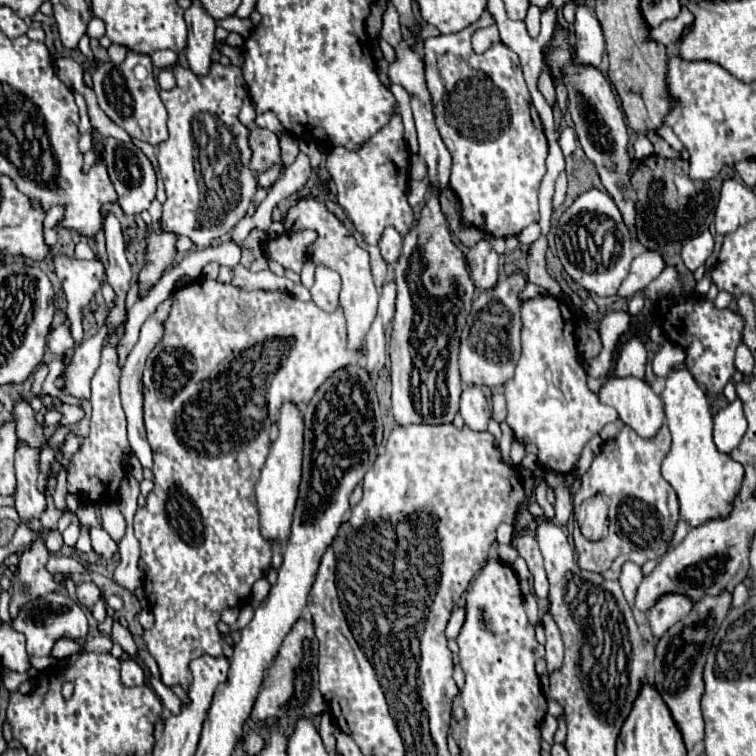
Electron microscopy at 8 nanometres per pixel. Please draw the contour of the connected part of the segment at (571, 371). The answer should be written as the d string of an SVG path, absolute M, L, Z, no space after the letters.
M538 296L522 304L522 356L512 380L504 384L504 396L508 400L508 426L522 442L532 442L538 448L538 462L550 472L570 474L582 454L586 442L596 436L602 426L614 422L618 412L612 406L600 404L598 396L586 384L586 372L578 360L574 342L574 316L566 304L552 296Z

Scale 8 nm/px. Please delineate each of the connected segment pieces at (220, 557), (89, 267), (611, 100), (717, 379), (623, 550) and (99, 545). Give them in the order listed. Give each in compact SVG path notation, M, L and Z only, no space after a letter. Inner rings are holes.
M198 278L182 288L176 288L172 294L172 308L170 316L164 322L164 334L162 340L156 344L156 348L150 352L144 368L144 424L148 432L148 442L154 454L154 490L146 498L146 506L138 508L134 516L134 536L140 542L142 548L142 560L146 562L146 578L144 578L144 594L148 598L148 604L156 616L156 624L152 630L144 632L144 640L148 642L148 652L156 660L160 668L162 682L166 686L180 684L184 690L190 684L190 660L210 654L210 656L220 656L222 654L222 634L218 632L216 624L220 620L220 612L226 608L238 608L244 606L250 600L252 586L256 580L264 578L266 570L272 566L272 550L270 542L262 536L260 532L260 514L256 506L256 496L254 496L254 486L260 478L260 468L268 456L270 450L270 440L268 440L268 430L270 424L278 420L278 410L272 410L282 406L284 400L296 400L308 404L314 392L320 388L320 384L338 368L344 368L346 364L364 364L366 350L350 350L348 348L348 334L346 334L346 318L344 318L344 308L338 306L334 312L324 312L320 310L312 300L302 302L294 298L292 294L284 292L270 292L270 290L240 290L234 284L220 284L218 280L206 280ZM280 372L280 390L272 390L272 384L276 384L276 376ZM216 384L216 392L208 392L208 388Z
M56 256L54 258L56 274L62 282L68 308L66 314L72 322L70 334L74 344L82 342L82 310L90 304L96 290L100 288L100 282L106 280L106 270L100 258L92 260L76 260L68 256Z
M560 30L544 50L544 60L550 62L554 78L558 76L560 68L566 68L566 88L568 88L568 100L570 100L570 114L574 120L574 128L580 140L580 146L588 160L596 166L596 172L600 176L600 182L604 190L610 194L614 204L618 206L626 226L630 230L636 228L636 192L630 184L630 164L636 160L628 150L628 134L626 124L622 118L622 112L616 104L614 92L610 88L610 82L600 74L598 68L578 68L574 58L570 58L570 48L566 44L566 30Z
M666 266L664 272L652 280L644 288L644 296L658 304L662 316L664 316L664 334L674 344L680 344L686 350L686 364L690 372L694 374L696 382L702 384L708 394L720 396L724 386L732 380L736 366L734 366L734 354L736 348L742 344L742 332L744 332L744 318L734 312L732 308L716 308L714 300L708 300L706 296L698 298L686 298L682 302L676 302L678 296L682 296L682 280L676 266Z
M662 424L658 434L650 440L640 438L630 426L606 442L600 454L594 458L588 472L580 478L580 488L574 494L574 506L580 506L586 498L606 494L610 498L610 532L604 540L586 540L578 526L574 526L574 546L578 552L578 566L582 570L598 572L604 578L618 578L620 566L626 560L644 564L666 552L678 522L678 498L674 488L662 478L660 464L670 450L670 432Z
M94 528L90 531L93 549L102 557L109 559L118 550L117 543L108 535L103 528Z

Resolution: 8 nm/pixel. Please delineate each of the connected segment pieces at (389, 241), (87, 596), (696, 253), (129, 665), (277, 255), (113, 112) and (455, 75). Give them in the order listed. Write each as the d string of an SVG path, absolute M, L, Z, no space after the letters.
M386 228L380 242L378 242L378 246L380 246L382 258L388 264L394 264L402 254L402 234L396 228Z
M84 582L76 588L76 596L78 596L78 602L82 606L92 608L100 600L100 588L94 582Z
M704 232L698 238L690 240L682 248L682 260L684 260L686 268L692 270L692 272L696 272L696 268L700 264L704 264L706 258L712 254L712 248L714 248L714 240L712 240L712 234L710 232Z
M126 658L122 662L122 684L126 686L138 686L138 684L146 684L146 670L134 660L134 658Z
M296 232L294 236L282 234L268 242L270 256L292 272L300 272L306 262L306 244L314 240L314 232Z
M128 52L126 60L120 64L104 62L98 64L98 68L92 74L94 92L98 96L100 108L106 112L106 116L124 128L132 138L144 140L152 146L158 146L162 140L166 140L166 108L158 94L158 84L154 80L152 72L152 60L146 54Z
M484 10L480 20L468 28L448 36L428 38L424 42L424 64L428 90L434 102L436 126L454 158L450 188L462 204L462 222L484 226L492 236L506 238L510 234L520 234L522 228L538 222L538 186L546 172L544 160L548 154L548 142L540 116L526 88L518 56L504 44L496 44L484 54L476 54L470 46L470 36L478 28L490 24L494 24L494 18L488 10Z

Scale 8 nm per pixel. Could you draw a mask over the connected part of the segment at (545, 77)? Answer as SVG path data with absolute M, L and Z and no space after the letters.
M544 70L544 72L540 74L540 80L538 80L538 88L540 88L540 92L544 94L546 102L548 102L550 106L554 106L554 104L556 104L556 94L554 94L554 82L552 82L552 78L550 78L548 70Z

